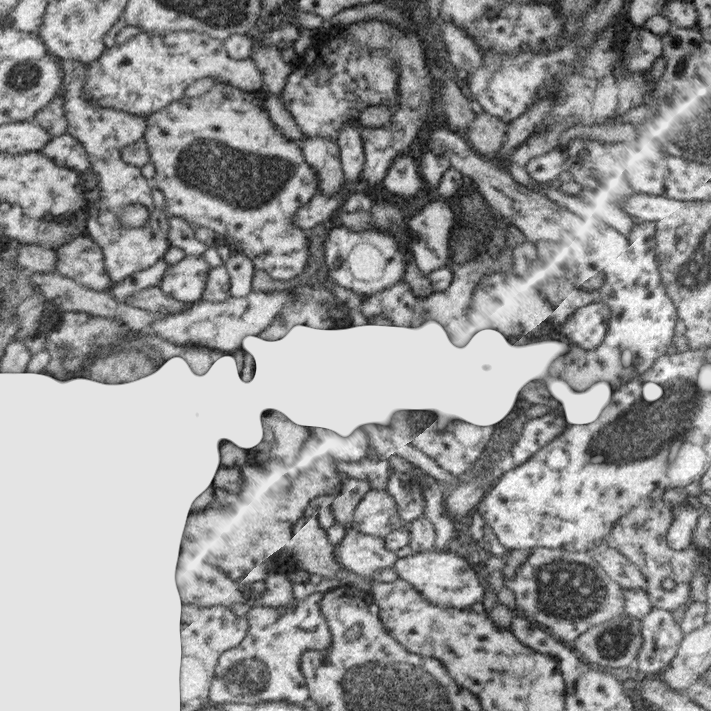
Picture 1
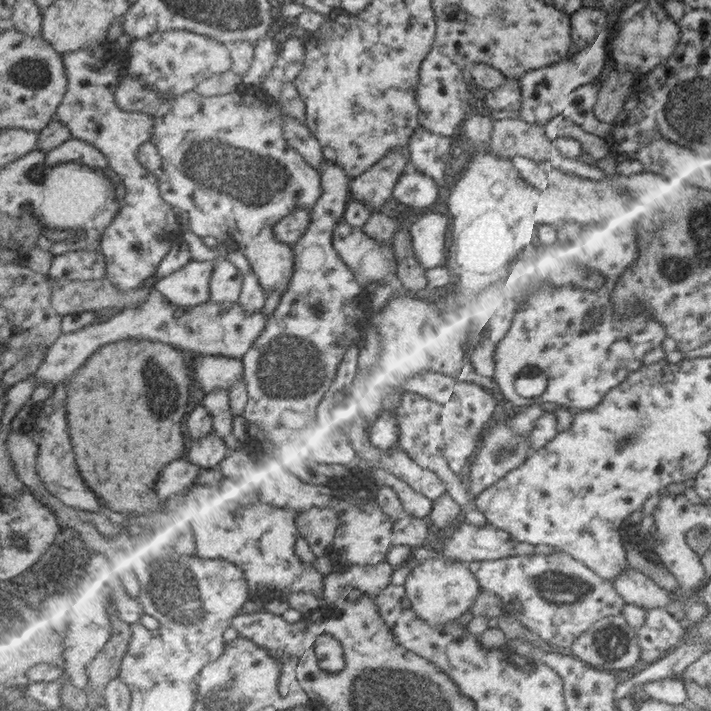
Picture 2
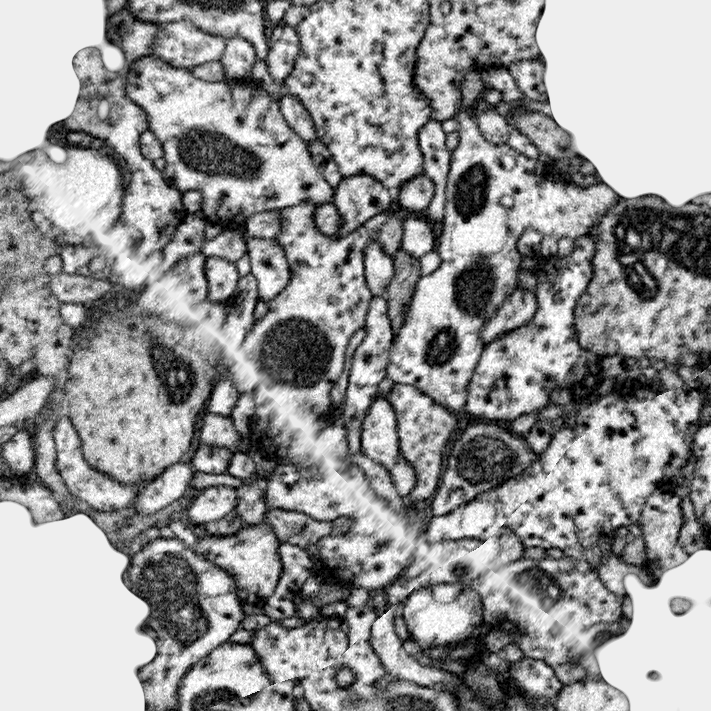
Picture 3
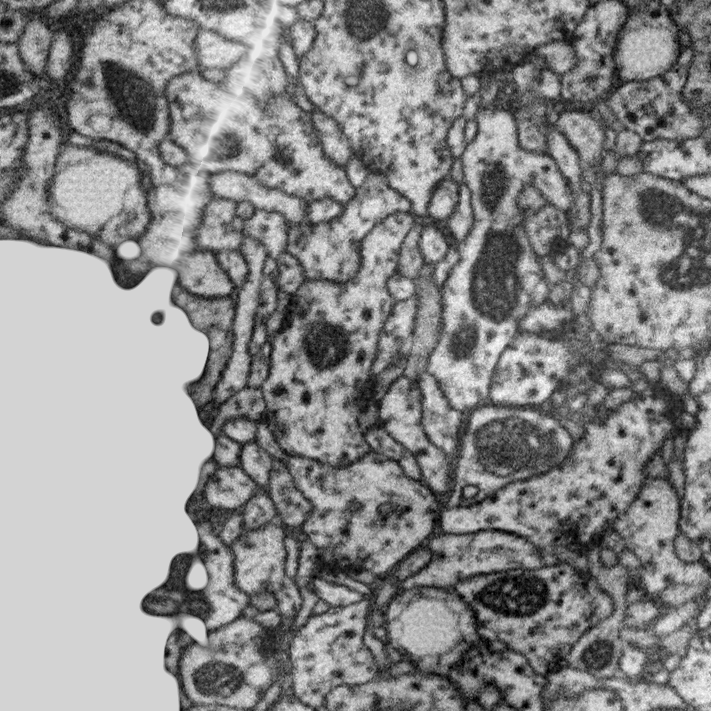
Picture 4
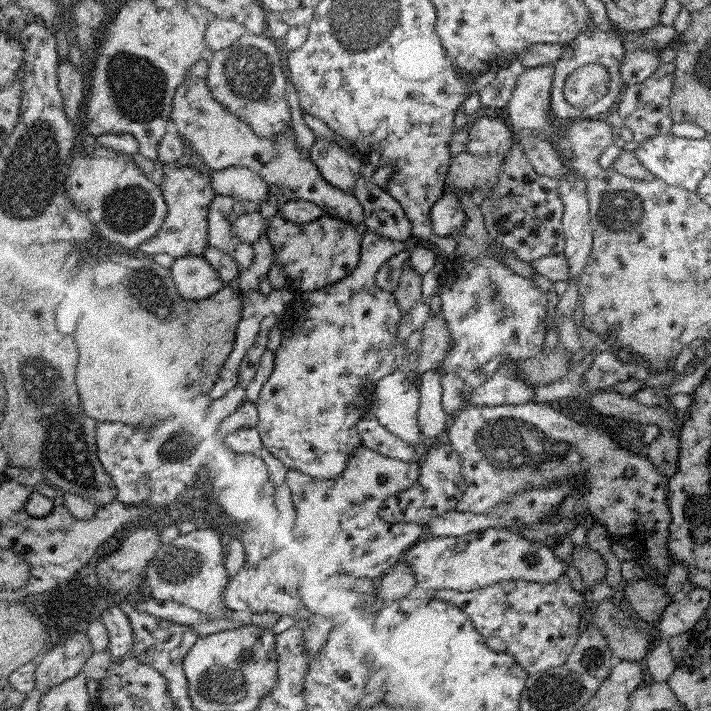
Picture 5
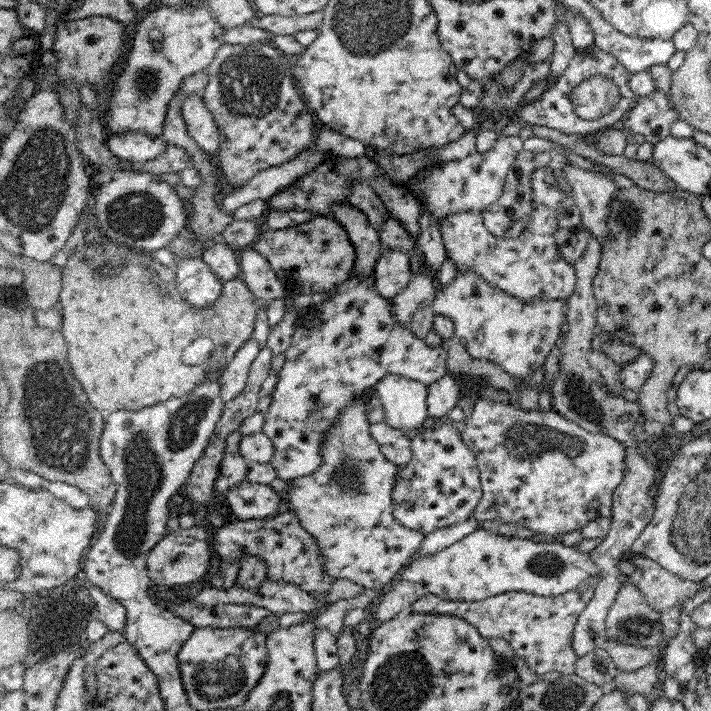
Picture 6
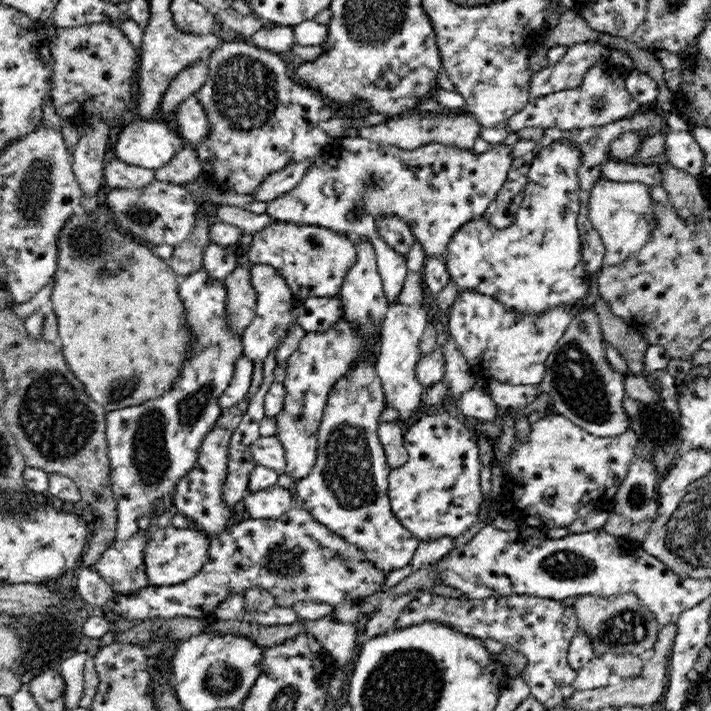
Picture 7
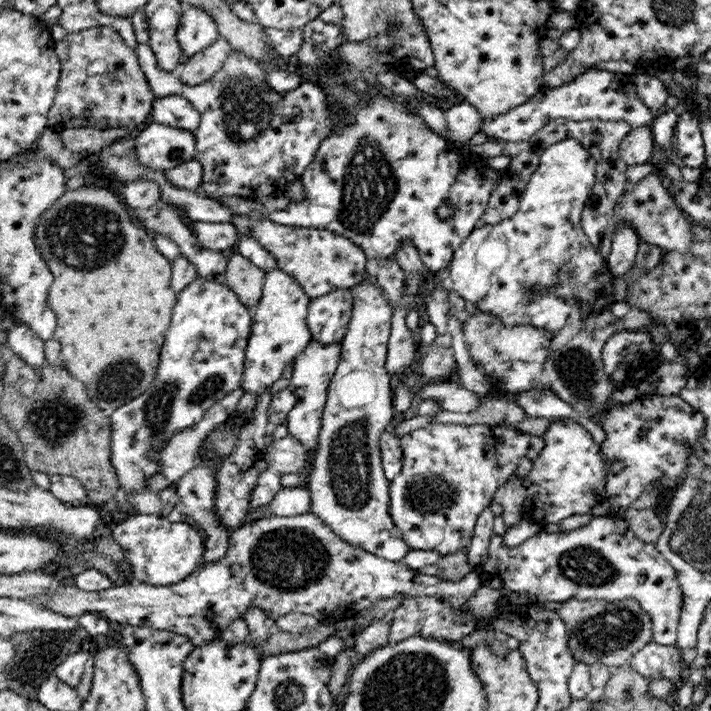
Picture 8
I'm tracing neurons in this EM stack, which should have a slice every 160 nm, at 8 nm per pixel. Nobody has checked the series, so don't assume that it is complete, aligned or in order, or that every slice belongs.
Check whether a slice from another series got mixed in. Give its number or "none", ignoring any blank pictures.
none

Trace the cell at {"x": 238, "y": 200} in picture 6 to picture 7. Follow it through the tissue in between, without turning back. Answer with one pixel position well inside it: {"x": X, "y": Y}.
{"x": 283, "y": 182}

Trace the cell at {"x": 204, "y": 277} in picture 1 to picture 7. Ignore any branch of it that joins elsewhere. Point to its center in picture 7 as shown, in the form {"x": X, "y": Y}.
{"x": 154, "y": 444}

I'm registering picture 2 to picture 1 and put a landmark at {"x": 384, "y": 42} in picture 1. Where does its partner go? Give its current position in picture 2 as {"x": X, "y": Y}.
{"x": 389, "y": 42}

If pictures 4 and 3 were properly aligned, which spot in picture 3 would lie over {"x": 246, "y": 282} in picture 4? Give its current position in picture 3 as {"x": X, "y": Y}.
{"x": 227, "y": 291}

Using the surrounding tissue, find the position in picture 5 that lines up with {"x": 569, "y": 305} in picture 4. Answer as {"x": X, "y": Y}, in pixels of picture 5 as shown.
{"x": 563, "y": 307}

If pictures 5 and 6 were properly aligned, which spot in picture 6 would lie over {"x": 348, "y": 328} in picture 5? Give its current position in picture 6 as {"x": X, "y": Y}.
{"x": 352, "y": 332}

